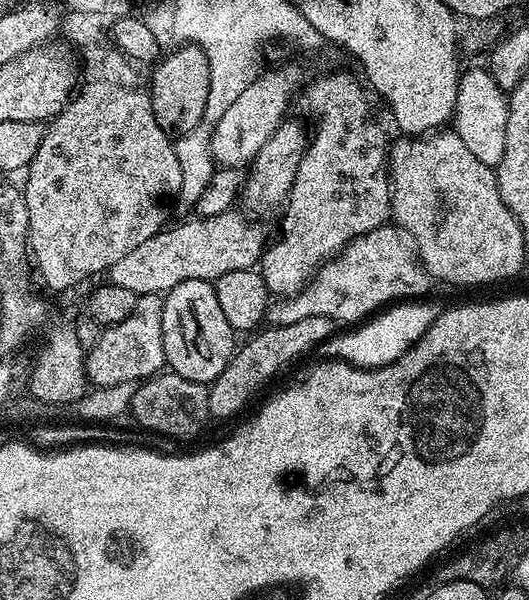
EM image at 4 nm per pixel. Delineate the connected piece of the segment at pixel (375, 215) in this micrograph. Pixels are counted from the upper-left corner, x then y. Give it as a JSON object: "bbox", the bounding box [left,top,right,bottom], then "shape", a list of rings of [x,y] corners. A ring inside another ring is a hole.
{"bbox":[261,72,392,297],"shape":[[[331,72],[328,76],[317,77],[303,92],[304,110],[319,116],[319,121],[315,124],[315,132],[313,128],[310,133],[301,166],[297,166],[295,181],[282,209],[283,225],[279,228],[279,237],[268,243],[261,261],[265,286],[272,297],[295,296],[322,265],[343,251],[350,240],[392,219],[389,139],[382,126],[371,121],[371,104],[363,93],[364,85],[360,84],[347,72]]]}

